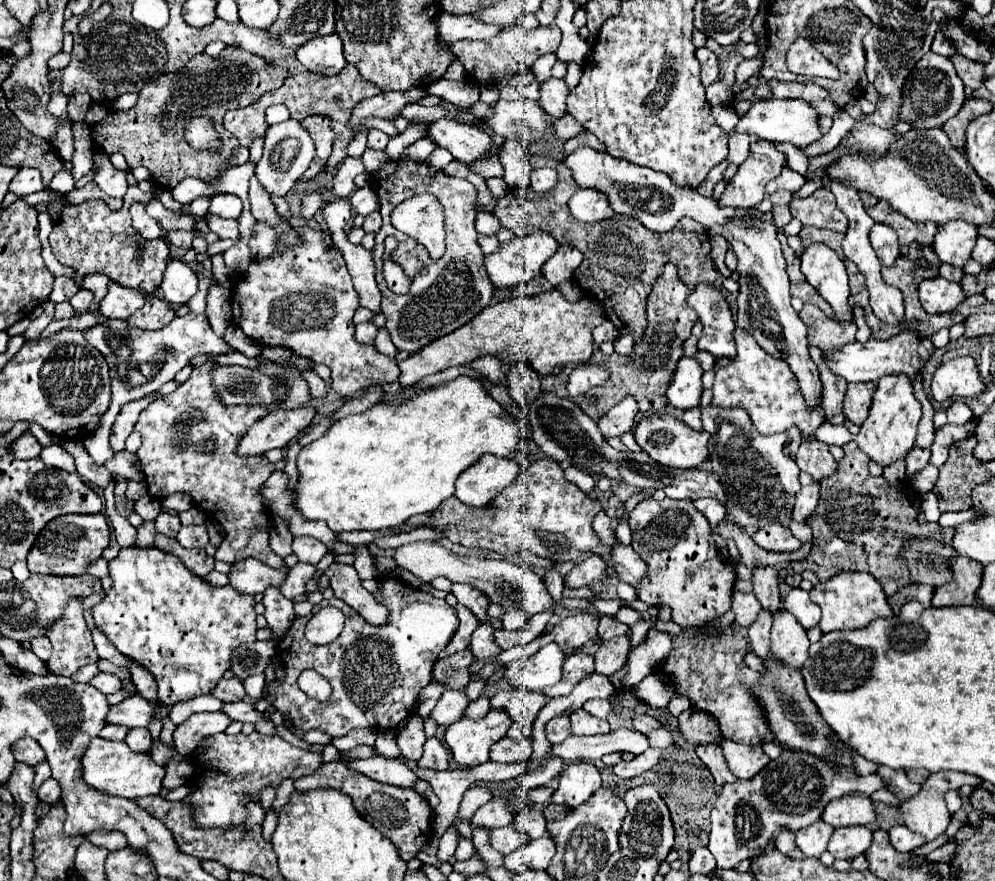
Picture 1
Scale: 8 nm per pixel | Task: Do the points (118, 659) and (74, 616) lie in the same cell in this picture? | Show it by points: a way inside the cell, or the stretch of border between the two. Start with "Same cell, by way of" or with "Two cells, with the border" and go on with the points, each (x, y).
Two cells, with the border (90, 630), (94, 646), (96, 647), (96, 652), (99, 654), (99, 659)

